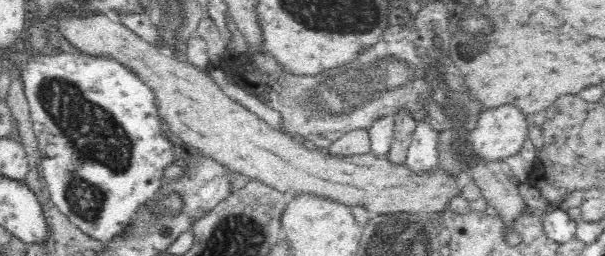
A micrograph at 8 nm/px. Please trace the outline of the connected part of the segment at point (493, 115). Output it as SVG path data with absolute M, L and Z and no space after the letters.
M510 103L491 107L488 111L485 109L477 119L476 127L468 133L468 146L486 160L502 160L514 155L528 140L531 117L520 107Z

